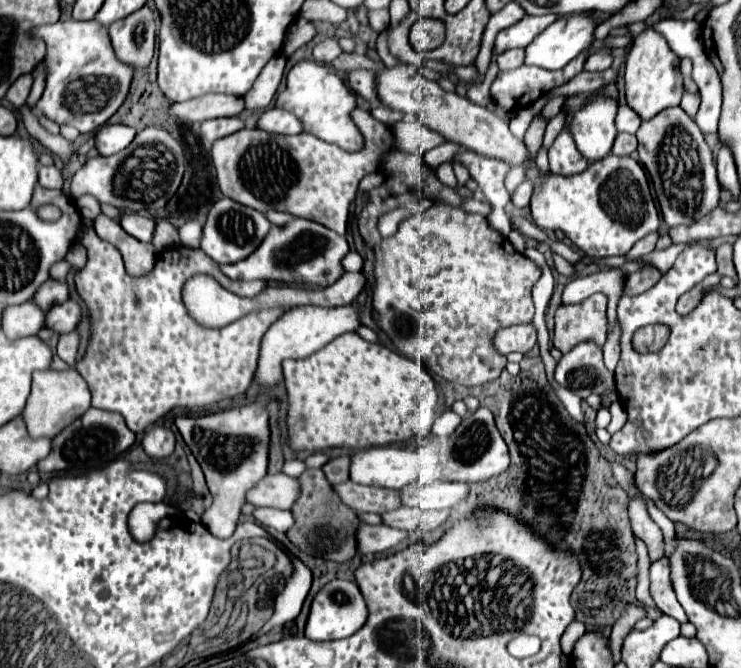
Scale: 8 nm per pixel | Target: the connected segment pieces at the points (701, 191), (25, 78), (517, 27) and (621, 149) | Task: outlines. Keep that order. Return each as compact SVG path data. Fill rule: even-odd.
M680 107L664 109L662 113L658 113L658 117L642 121L636 137L640 163L652 177L662 217L668 227L692 225L718 207L720 183L716 177L716 167L712 163L712 151L704 141L704 133L692 117L688 117ZM668 133L672 137L670 143L666 143Z
M32 73L20 76L20 79L18 79L18 81L10 87L10 91L6 93L6 99L8 99L12 105L16 105L16 107L24 105L26 99L28 99L28 95L30 95L30 87L32 87L33 80Z
M526 15L526 17L522 17L522 21L518 21L512 27L498 33L494 51L502 53L502 51L514 49L514 47L528 47L530 41L534 37L538 37L546 27L550 27L556 19L558 19L558 15L542 15L542 17Z
M618 133L614 147L612 147L612 153L614 155L630 155L634 151L636 151L636 137L630 133Z

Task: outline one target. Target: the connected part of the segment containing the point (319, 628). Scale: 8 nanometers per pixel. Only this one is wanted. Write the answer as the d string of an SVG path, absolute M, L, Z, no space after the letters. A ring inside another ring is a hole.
M334 579L326 583L318 595L312 601L308 623L306 623L306 637L314 641L334 641L334 639L344 639L356 633L368 617L368 607L366 601L354 581L344 581L344 579Z

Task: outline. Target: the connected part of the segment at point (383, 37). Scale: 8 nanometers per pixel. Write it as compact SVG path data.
M388 31L380 33L378 35L378 45L376 45L376 51L380 55L380 59L384 61L384 65L388 67Z

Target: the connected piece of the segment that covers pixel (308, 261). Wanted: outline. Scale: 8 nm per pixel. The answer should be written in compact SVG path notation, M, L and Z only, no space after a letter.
M294 219L286 227L274 227L270 237L262 241L258 253L252 253L246 261L238 261L238 265L220 265L220 271L230 279L238 281L282 281L294 285L316 285L328 287L338 281L342 275L342 257L348 253L348 241L334 233L332 229L308 221L308 219Z

